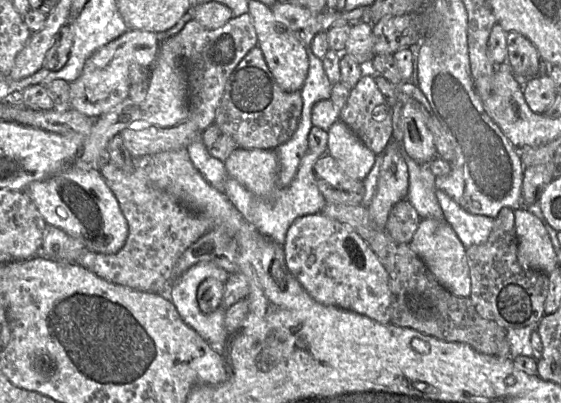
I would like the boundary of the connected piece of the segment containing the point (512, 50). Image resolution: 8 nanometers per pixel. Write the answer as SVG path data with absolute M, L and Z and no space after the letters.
M517 32L507 36L507 63L521 85L540 75L544 64L532 42Z

